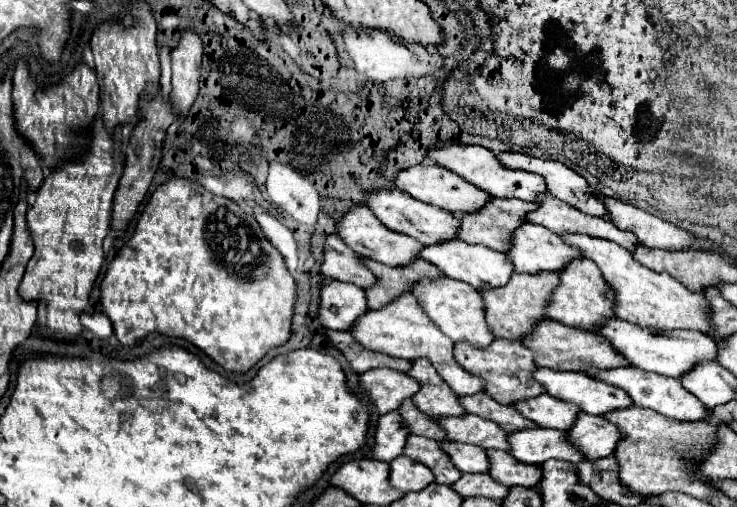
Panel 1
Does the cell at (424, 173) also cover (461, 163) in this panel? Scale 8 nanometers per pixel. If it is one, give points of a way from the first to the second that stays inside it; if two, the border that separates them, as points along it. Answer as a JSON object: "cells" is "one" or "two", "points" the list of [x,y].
{"cells":"two","points":[[425,160],[440,164],[451,172],[456,172],[461,178],[477,185],[479,188],[485,189],[485,192],[492,193],[494,197]]}

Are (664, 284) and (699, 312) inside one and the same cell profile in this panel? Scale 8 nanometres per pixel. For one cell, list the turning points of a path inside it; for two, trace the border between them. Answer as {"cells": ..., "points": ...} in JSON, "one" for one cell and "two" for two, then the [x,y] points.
{"cells":"one","points":[[681,294]]}

